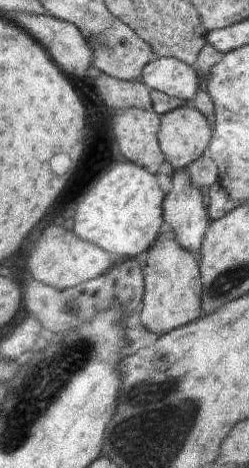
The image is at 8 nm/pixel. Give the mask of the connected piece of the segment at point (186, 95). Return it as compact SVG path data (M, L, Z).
M155 58L143 67L141 82L150 89L191 102L198 94L201 78L192 66L177 58Z

